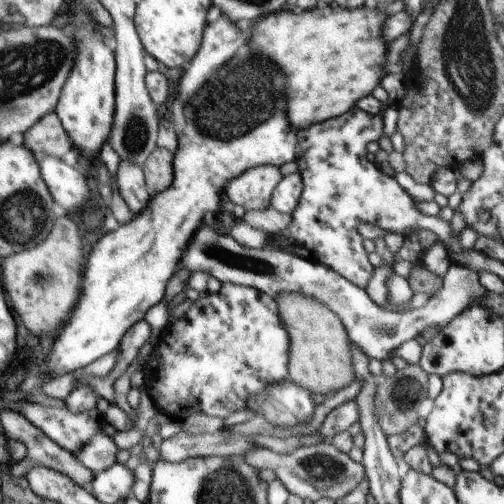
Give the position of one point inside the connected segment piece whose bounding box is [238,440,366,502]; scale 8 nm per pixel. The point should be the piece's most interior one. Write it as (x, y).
(317, 471)

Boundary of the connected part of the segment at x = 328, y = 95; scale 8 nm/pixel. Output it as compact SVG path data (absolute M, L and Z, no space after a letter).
M328 4L303 11L302 14L295 14L284 8L282 11L264 16L256 24L254 32L251 33L250 46L256 54L268 56L286 76L286 116L296 131L346 114L351 108L356 107L360 100L371 95L372 90L380 84L389 50L389 44L382 38L382 24L388 18L384 9L384 6L368 9L365 5L356 10L348 10L340 6L332 8Z

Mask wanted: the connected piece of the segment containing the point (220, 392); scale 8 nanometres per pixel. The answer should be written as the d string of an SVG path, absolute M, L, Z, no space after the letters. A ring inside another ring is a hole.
M222 284L222 288L218 290L216 294L200 296L194 301L194 304L186 310L186 314L184 314L180 320L176 320L176 322L172 322L172 324L170 323L165 327L150 357L150 361L142 368L145 373L144 387L160 414L166 415L166 417L168 413L172 414L172 418L176 418L176 416L184 418L186 415L200 414L200 412L203 412L204 414L208 414L208 416L214 416L214 418L228 418L228 416L234 414L234 412L244 410L248 407L251 400L254 399L256 395L259 395L260 392L264 392L264 389L268 388L268 386L272 386L272 384L276 384L276 382L282 382L282 380L289 378L289 348L290 336L288 336L288 332L286 328L284 328L276 301L271 296L249 286Z

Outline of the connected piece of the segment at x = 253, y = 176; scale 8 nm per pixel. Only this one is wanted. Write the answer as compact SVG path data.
M277 166L251 168L240 176L240 180L232 180L228 198L245 210L264 210L271 206L273 192L282 179L283 175Z

